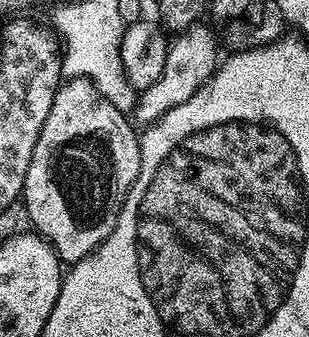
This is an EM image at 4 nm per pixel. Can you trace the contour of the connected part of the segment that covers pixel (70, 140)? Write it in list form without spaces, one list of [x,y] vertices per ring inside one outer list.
[[[87,77],[64,80],[55,93],[53,107],[49,107],[49,119],[45,119],[37,147],[33,147],[33,159],[29,159],[21,200],[28,208],[31,229],[55,248],[60,262],[74,263],[85,259],[85,255],[94,251],[113,227],[117,227],[117,215],[121,215],[121,207],[141,167],[140,134],[135,133],[130,124],[128,116],[113,107]]]

